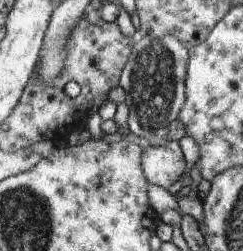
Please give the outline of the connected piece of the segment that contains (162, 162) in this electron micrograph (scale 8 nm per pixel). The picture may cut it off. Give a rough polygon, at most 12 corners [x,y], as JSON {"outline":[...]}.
{"outline":[[178,141],[143,151],[148,182],[170,189],[186,164]]}

